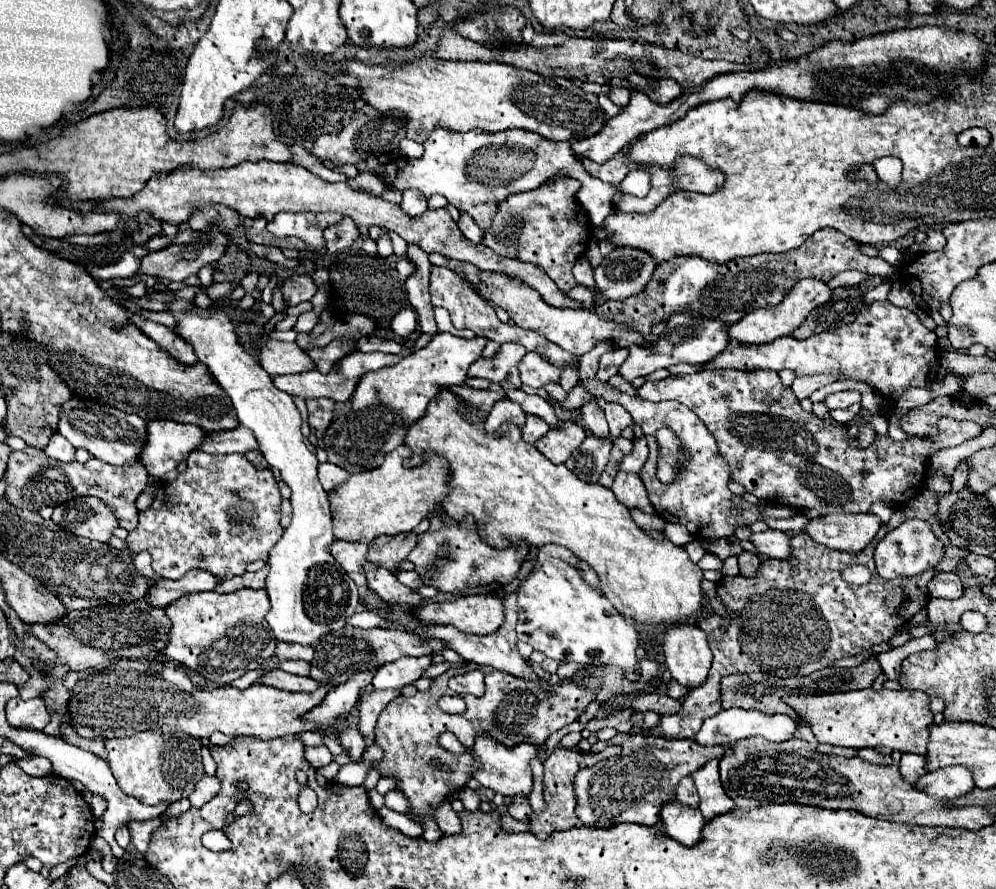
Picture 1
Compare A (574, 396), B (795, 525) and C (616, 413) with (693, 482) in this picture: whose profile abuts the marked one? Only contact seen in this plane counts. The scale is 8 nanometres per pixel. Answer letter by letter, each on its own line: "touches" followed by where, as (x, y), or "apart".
A: touches (588, 390)
B: touches (779, 518)
C: touches (624, 408)

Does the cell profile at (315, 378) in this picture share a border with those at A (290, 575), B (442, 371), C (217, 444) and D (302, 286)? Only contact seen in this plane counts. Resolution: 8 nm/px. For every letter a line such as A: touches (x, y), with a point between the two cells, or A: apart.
A: touches (279, 388)
B: touches (374, 371)
C: apart
D: apart

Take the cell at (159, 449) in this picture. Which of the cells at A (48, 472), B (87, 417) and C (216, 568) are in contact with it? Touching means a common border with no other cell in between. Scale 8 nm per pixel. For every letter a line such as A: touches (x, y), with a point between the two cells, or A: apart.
A: touches (145, 469)
B: touches (145, 444)
C: touches (191, 452)

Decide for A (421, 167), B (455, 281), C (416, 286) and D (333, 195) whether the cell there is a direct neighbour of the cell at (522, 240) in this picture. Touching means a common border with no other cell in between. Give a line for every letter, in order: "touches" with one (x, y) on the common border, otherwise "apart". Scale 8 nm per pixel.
A: touches (507, 198)
B: apart
C: apart
D: touches (526, 262)

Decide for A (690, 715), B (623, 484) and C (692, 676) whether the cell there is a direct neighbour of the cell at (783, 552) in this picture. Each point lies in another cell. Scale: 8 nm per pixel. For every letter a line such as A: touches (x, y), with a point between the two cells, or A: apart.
A: touches (786, 557)
B: apart
C: apart

